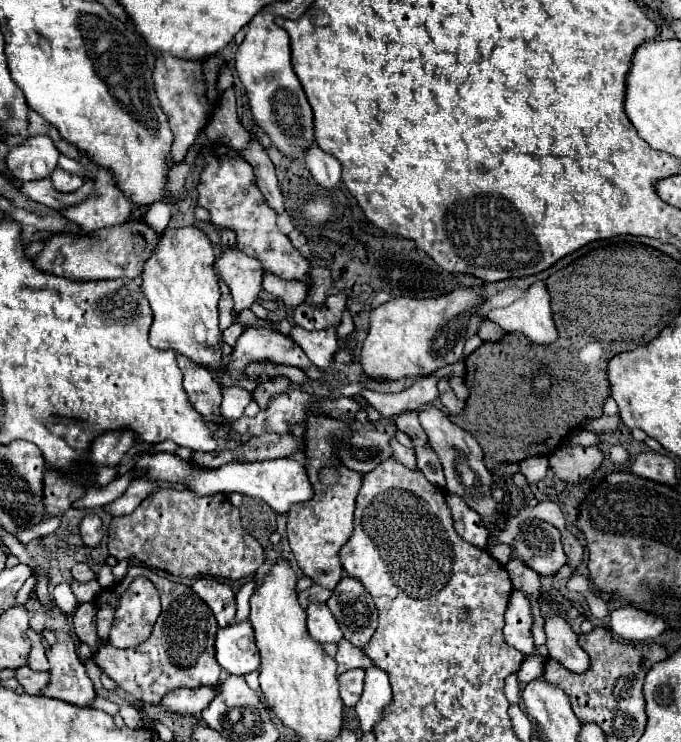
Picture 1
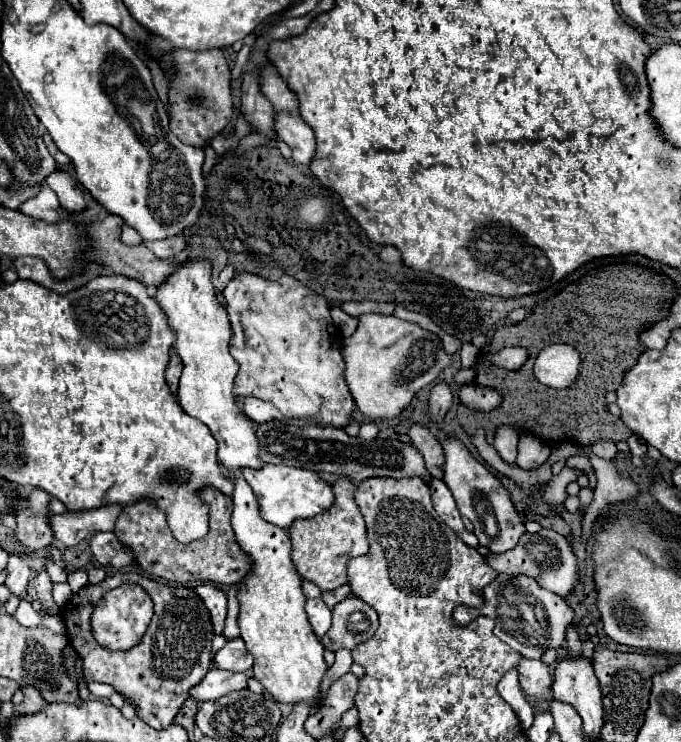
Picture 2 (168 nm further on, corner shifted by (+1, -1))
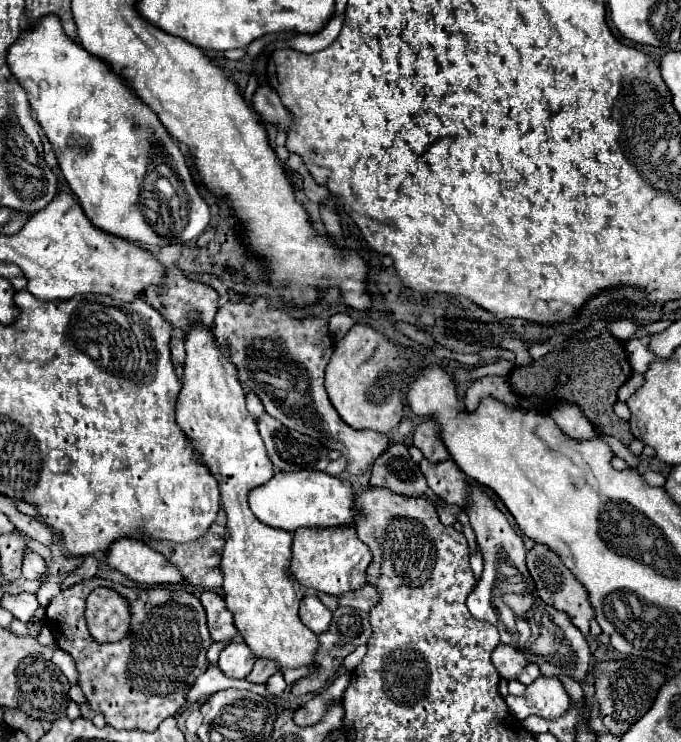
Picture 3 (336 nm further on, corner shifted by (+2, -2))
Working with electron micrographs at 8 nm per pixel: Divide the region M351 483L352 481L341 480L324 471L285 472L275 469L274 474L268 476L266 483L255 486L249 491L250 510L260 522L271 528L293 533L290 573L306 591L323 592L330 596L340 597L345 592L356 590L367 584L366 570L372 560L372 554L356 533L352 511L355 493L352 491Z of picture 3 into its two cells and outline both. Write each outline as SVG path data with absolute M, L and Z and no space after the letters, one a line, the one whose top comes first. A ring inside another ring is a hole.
M275 469L267 482L250 489L248 502L254 516L271 528L295 533L296 529L329 528L355 525L353 516L354 491L352 481L341 480L324 471L300 470L285 472Z
M355 525L296 529L291 546L290 573L306 591L340 597L365 586L367 566L372 560L368 546L360 540Z

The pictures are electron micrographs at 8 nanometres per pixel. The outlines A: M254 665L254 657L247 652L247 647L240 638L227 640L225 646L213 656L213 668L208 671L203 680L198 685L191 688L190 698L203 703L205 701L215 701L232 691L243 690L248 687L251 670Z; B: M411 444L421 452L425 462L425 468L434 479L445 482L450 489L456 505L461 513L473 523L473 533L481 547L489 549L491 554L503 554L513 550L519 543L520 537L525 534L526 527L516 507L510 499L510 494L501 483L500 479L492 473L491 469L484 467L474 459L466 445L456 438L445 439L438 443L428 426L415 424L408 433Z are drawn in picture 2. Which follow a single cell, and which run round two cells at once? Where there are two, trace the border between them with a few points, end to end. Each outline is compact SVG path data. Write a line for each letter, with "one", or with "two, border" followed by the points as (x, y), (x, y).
A: two, border (213, 667), (232, 671), (250, 672)
B: two, border (441, 443), (444, 454), (442, 479)

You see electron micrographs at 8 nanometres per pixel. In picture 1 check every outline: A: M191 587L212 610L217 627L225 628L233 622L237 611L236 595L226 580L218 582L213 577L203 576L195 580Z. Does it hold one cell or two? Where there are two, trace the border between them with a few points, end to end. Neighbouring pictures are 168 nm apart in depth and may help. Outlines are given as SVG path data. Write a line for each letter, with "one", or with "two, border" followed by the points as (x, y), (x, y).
A: one

